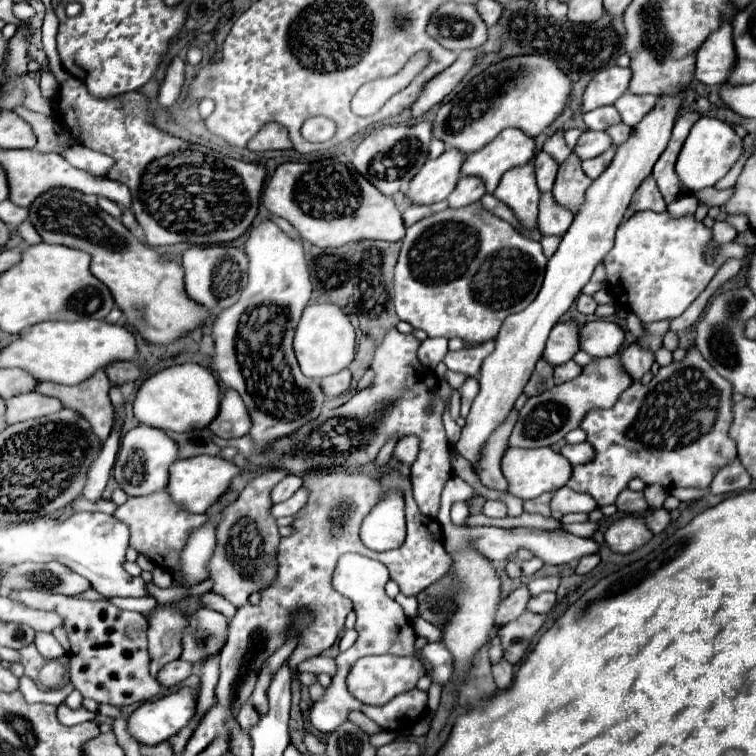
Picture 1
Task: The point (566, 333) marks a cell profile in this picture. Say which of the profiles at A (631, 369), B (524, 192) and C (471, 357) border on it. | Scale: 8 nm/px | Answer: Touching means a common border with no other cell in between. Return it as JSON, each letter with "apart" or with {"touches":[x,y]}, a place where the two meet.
{"A":"apart","B":"apart","C":"apart"}

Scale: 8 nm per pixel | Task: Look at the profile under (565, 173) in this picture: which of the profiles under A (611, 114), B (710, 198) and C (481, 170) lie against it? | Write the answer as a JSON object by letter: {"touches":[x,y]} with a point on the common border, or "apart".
{"A":"apart","B":"apart","C":"apart"}

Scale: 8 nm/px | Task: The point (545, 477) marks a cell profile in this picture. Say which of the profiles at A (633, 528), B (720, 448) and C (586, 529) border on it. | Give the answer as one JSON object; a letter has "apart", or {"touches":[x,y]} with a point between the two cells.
{"A":"apart","B":{"touches":[570,476]},"C":"apart"}

